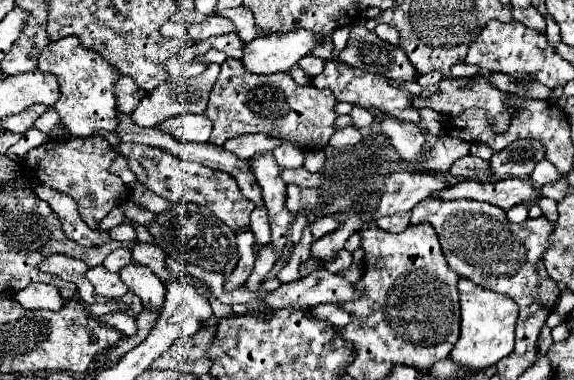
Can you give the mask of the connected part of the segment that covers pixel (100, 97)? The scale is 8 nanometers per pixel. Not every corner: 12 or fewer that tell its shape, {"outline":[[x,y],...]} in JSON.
{"outline":[[74,35],[46,45],[74,137],[116,129],[120,73]]}

